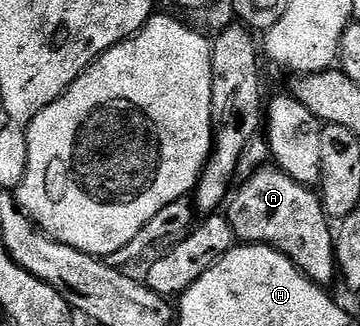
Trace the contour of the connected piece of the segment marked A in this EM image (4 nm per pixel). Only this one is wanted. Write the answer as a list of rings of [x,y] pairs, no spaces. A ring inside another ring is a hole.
[[[268,167],[259,169],[245,181],[242,179],[241,189],[239,184],[228,197],[227,215],[231,230],[241,244],[268,244],[276,252],[283,253],[314,284],[329,286],[338,275],[337,252],[333,240],[325,240],[325,231],[331,228],[331,221],[323,210],[320,195],[295,182],[295,178],[280,168]]]

